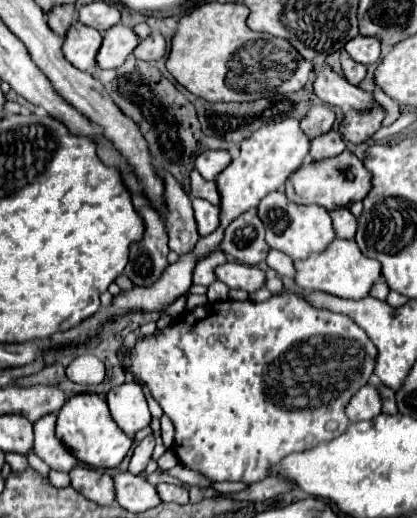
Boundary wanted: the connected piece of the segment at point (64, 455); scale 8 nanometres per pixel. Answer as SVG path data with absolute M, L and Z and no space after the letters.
M56 414L42 416L34 422L34 452L54 470L70 472L72 466L76 466L76 458L70 454L70 450L54 436L56 426Z

